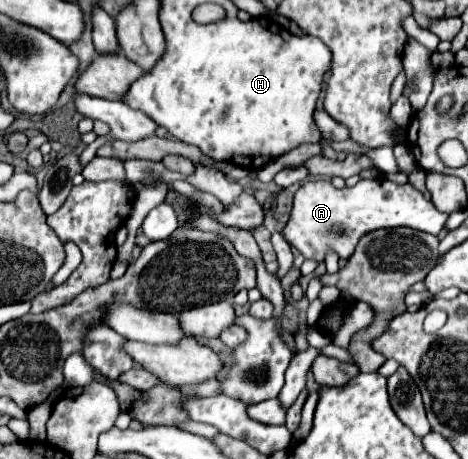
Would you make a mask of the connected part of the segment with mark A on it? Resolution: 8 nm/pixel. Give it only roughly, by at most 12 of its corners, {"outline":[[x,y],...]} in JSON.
{"outline":[[309,181],[283,237],[305,259],[349,259],[361,235],[439,235],[449,215],[413,185]]}

